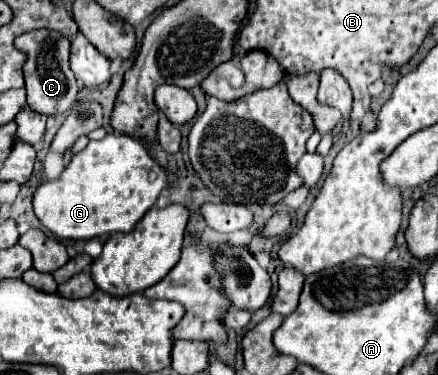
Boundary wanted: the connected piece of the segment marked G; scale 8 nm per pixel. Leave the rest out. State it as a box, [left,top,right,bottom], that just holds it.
[34,135,176,239]

